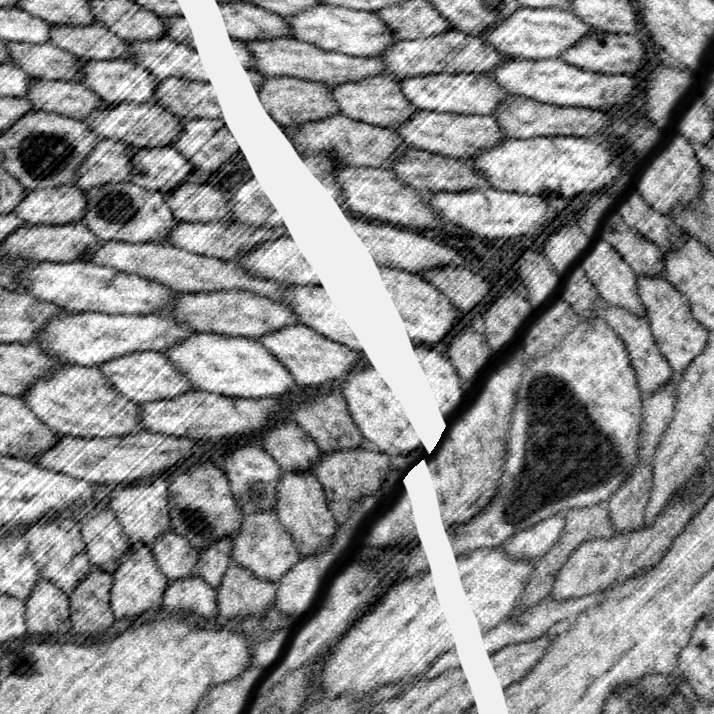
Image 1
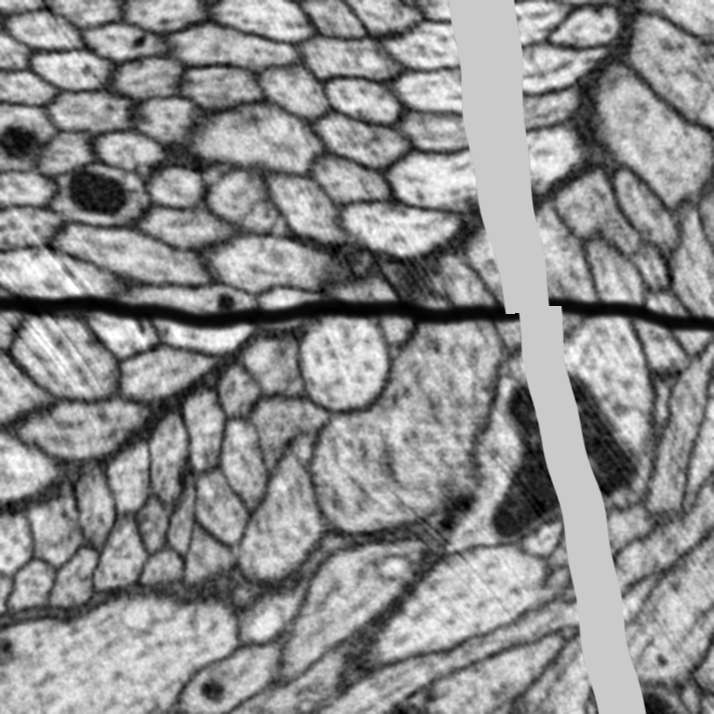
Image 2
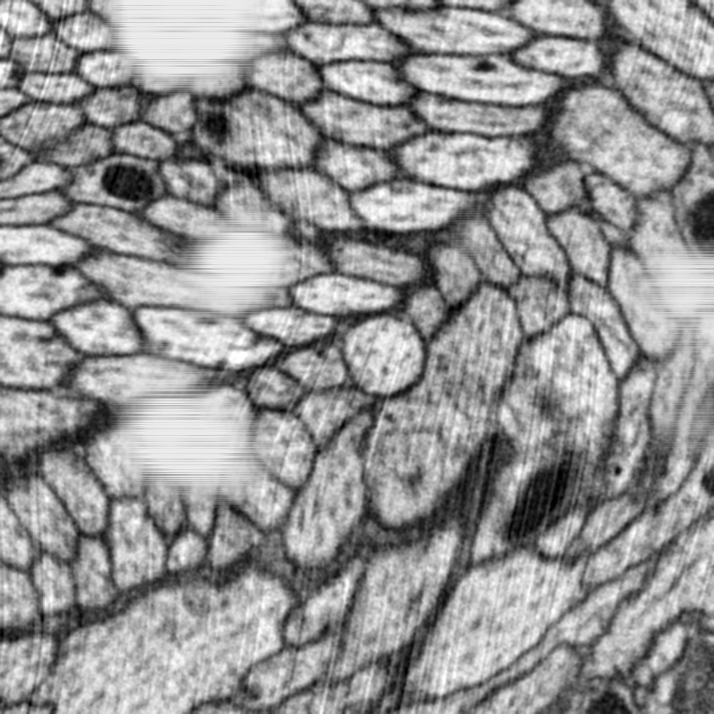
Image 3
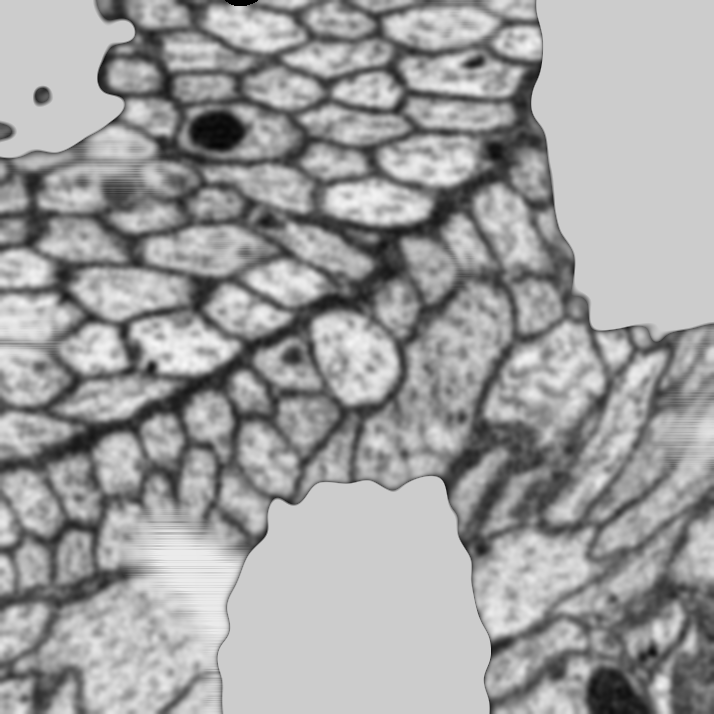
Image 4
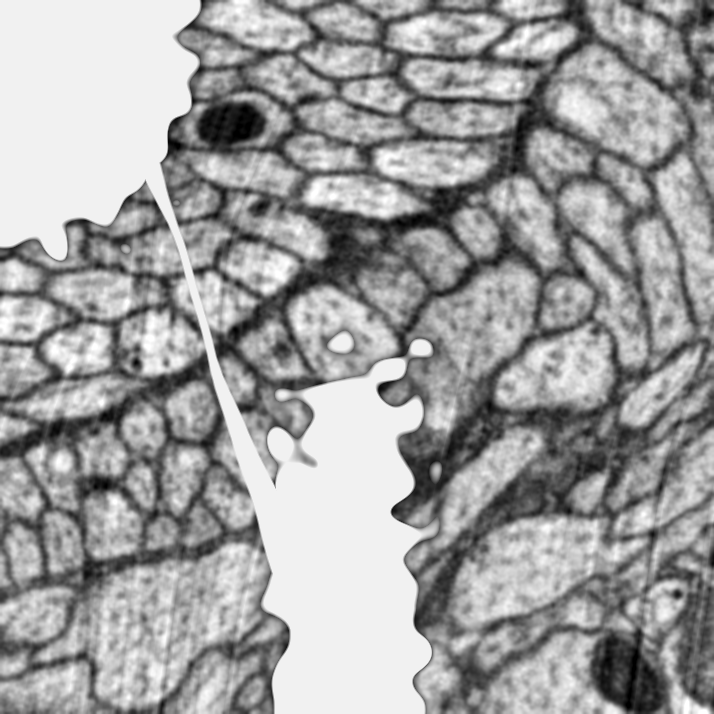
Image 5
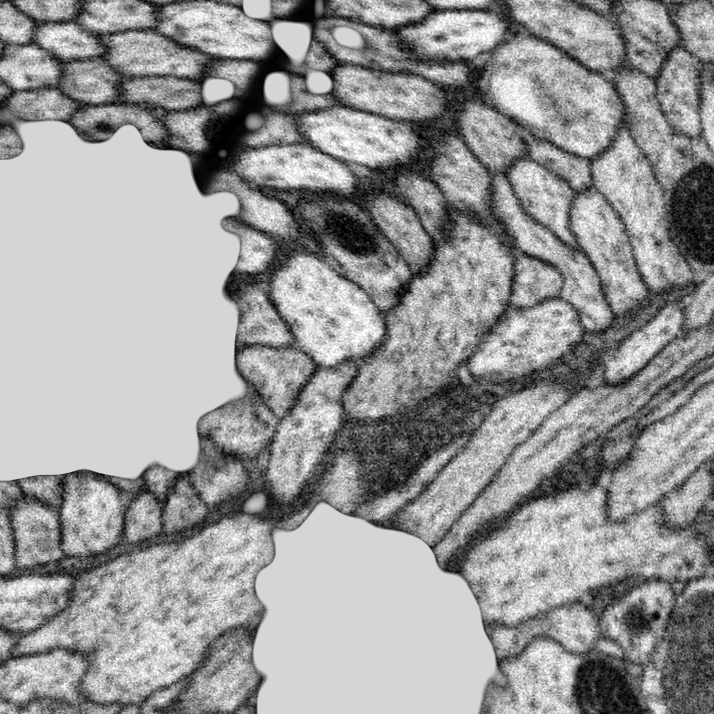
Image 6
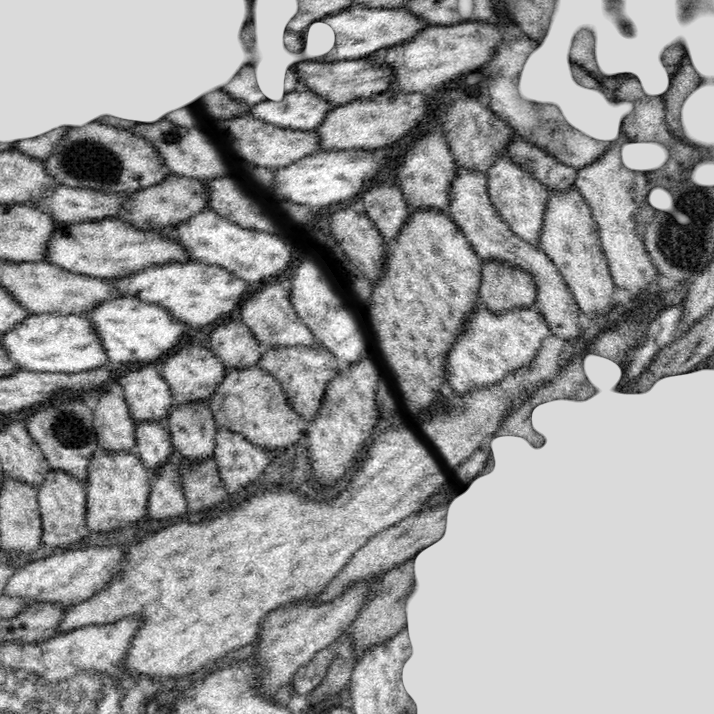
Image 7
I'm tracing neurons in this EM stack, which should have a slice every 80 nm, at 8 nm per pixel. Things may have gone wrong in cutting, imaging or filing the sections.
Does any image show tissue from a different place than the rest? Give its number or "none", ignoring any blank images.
none

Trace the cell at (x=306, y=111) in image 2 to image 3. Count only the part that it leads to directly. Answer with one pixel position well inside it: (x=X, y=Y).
(x=285, y=74)

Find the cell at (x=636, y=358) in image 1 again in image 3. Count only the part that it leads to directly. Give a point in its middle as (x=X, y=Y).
(x=586, y=297)

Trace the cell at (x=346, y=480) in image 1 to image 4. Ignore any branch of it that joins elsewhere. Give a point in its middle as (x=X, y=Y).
(x=306, y=419)

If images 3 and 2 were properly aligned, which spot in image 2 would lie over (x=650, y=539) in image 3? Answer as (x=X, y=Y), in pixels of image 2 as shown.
(x=684, y=524)

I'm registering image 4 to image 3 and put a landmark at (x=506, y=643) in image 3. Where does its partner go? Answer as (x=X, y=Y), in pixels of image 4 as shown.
(x=505, y=616)

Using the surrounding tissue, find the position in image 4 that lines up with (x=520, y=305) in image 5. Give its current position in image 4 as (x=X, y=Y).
(x=492, y=301)

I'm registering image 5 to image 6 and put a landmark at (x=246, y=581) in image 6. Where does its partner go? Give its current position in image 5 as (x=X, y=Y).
(x=247, y=586)

